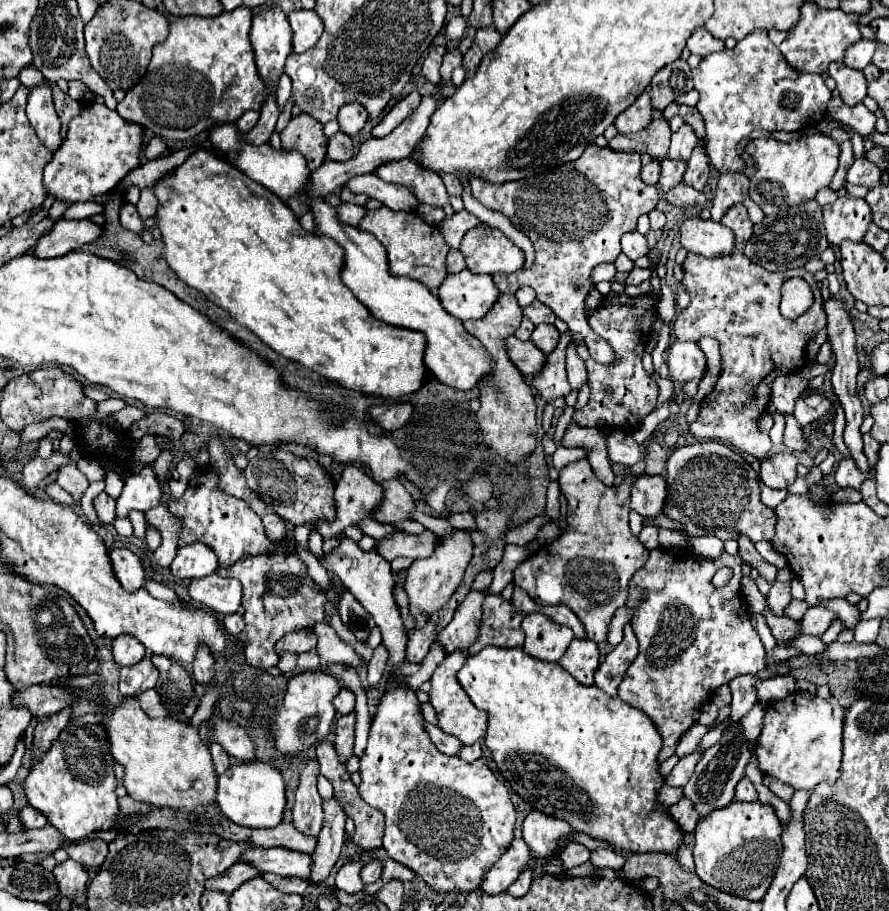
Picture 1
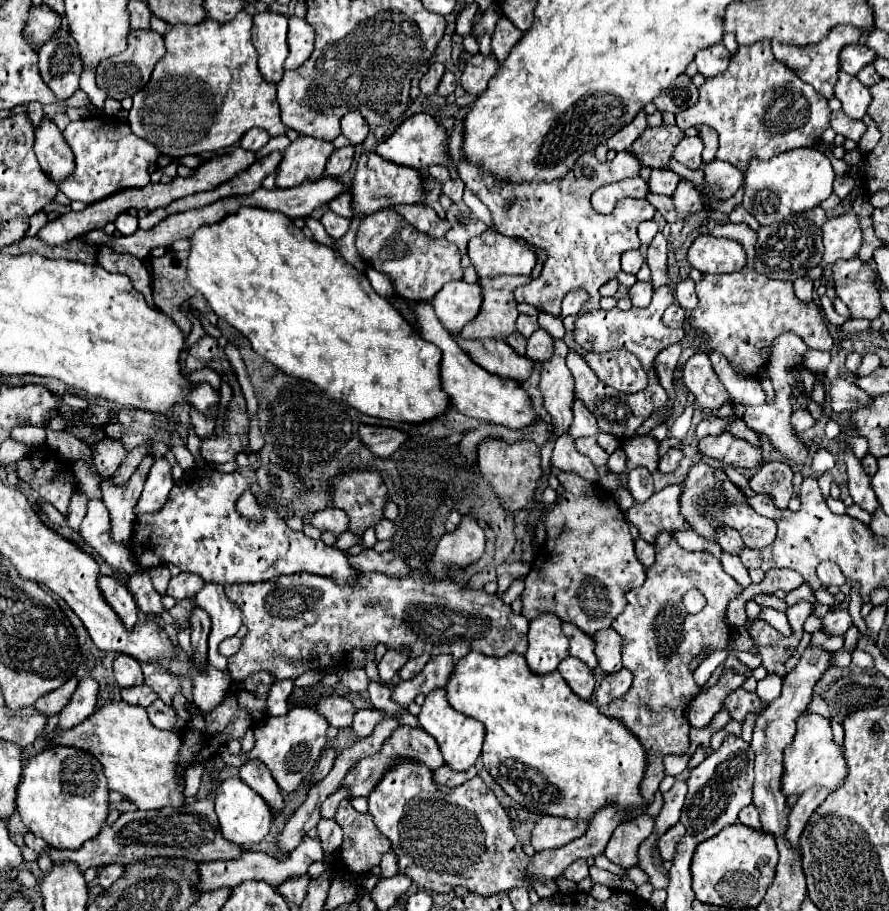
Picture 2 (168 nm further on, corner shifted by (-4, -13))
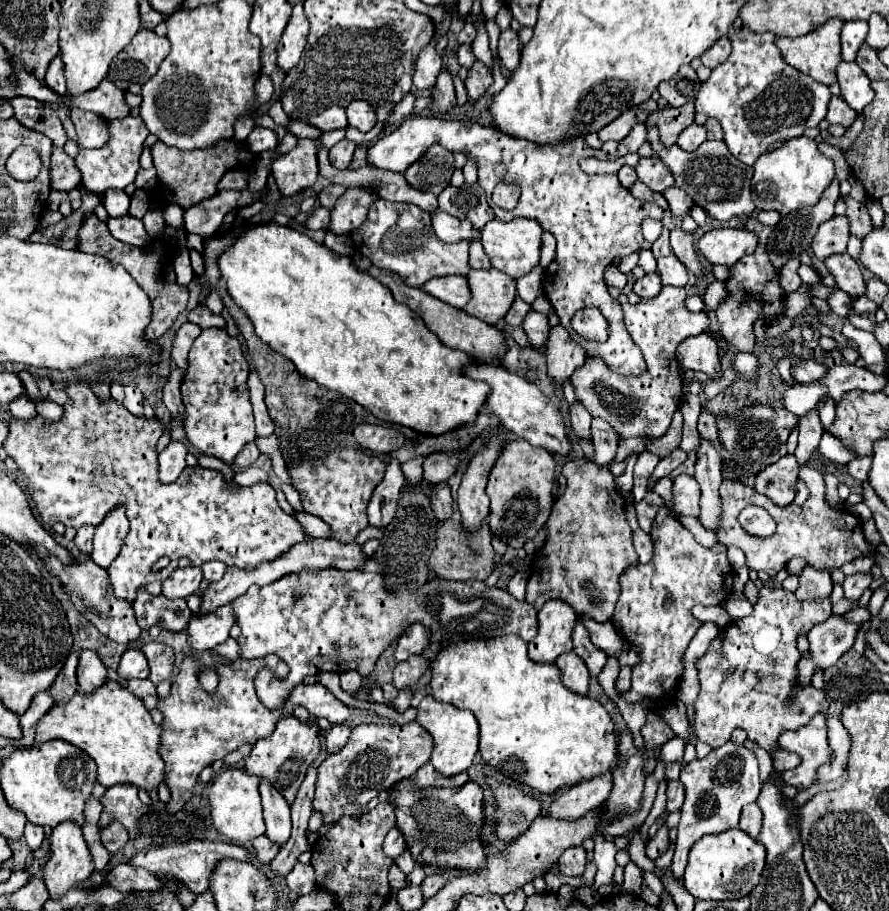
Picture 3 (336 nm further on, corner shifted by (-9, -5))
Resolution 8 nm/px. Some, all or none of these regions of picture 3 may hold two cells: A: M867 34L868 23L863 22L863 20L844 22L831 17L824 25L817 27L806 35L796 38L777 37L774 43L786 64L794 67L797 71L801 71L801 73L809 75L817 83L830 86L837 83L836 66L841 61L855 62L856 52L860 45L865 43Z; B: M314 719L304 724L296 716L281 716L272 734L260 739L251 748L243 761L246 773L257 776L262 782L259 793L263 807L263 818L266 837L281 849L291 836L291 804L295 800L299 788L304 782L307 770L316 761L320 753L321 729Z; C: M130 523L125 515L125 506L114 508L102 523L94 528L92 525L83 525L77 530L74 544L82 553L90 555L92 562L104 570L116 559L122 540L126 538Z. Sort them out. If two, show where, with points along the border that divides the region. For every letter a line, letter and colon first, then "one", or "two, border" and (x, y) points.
A: two, border (845, 22), (841, 25), (839, 32), (840, 58), (842, 60)
B: two, border (262, 781), (267, 781), (290, 804)
C: two, border (95, 528), (92, 535), (90, 554)

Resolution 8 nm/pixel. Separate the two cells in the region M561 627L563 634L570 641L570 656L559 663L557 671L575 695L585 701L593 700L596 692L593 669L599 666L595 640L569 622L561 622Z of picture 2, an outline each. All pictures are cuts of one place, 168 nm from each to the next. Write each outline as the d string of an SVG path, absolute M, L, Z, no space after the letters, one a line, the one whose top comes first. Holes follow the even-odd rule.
M561 622L563 634L570 641L570 656L581 659L591 670L599 666L595 653L595 640L586 633L582 633L576 625L569 622Z
M567 656L559 663L557 671L575 695L585 701L593 700L594 692L596 692L595 675L593 675L593 670L587 667L581 659Z

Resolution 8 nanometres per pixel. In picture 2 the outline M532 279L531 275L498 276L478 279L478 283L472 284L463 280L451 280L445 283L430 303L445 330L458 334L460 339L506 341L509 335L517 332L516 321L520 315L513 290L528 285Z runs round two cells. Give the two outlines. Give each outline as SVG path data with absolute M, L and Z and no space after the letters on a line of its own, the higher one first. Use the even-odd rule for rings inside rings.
M498 276L495 278L478 279L482 288L482 305L478 310L478 315L466 323L458 334L460 339L466 340L483 340L496 339L506 341L509 335L517 332L516 321L520 315L518 311L518 303L513 295L513 290L518 286L528 285L533 277L525 276Z
M451 280L430 303L445 330L459 334L481 309L482 288L479 282L470 284L463 280Z

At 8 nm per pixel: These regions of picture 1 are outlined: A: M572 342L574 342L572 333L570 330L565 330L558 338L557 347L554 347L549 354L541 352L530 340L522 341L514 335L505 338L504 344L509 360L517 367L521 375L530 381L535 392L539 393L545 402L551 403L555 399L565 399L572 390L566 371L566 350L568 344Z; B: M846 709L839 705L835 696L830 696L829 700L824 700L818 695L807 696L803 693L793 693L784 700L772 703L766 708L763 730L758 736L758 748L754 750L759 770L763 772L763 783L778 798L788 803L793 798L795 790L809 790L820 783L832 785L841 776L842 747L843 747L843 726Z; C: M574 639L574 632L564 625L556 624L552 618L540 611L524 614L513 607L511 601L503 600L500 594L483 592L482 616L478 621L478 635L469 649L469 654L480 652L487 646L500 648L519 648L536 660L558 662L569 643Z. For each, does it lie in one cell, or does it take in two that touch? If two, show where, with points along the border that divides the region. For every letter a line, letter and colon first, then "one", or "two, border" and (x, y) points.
A: two, border (546, 354), (544, 363), (530, 380)
B: two, border (764, 774), (772, 775), (795, 789)
C: two, border (525, 614), (520, 624), (524, 633), (522, 646)

